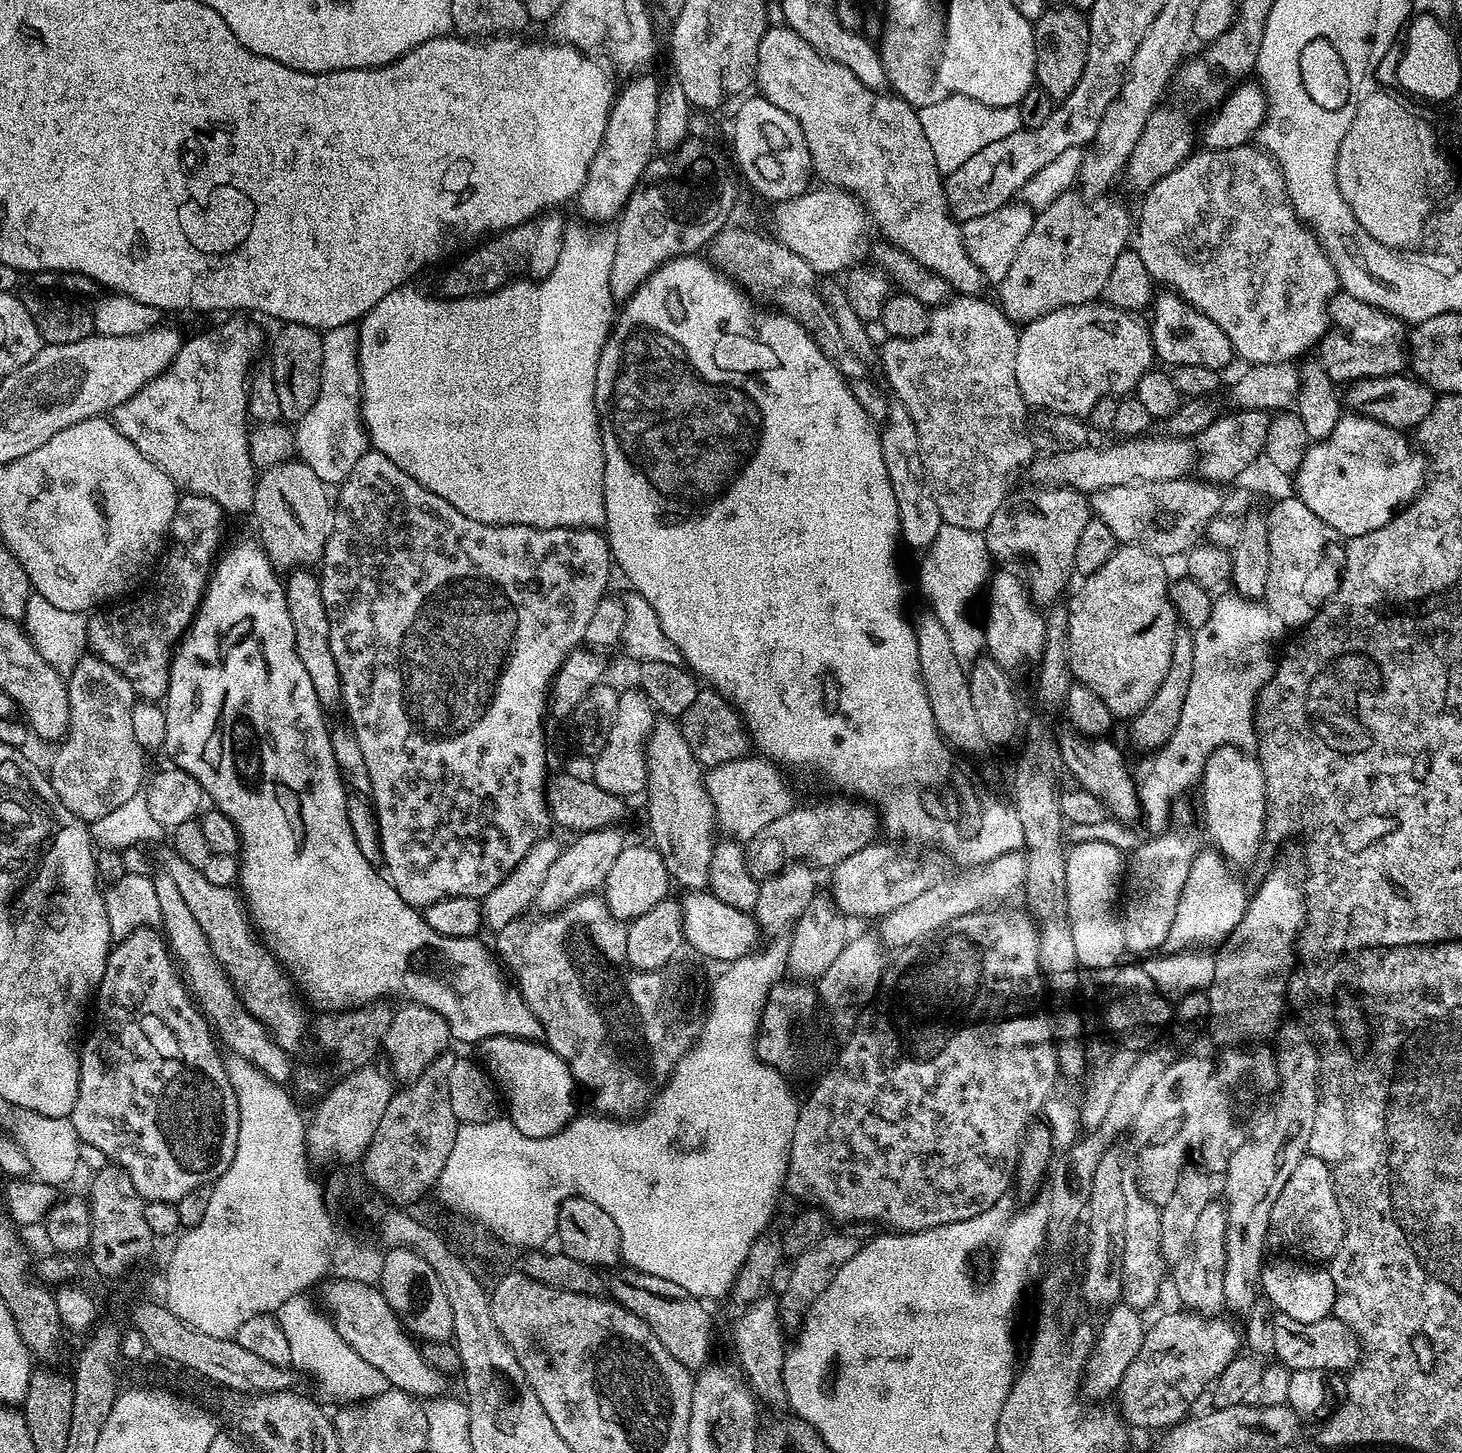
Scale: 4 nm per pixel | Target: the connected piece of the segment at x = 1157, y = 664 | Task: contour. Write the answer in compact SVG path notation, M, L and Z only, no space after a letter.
M1137 544L1117 547L1112 557L1083 581L1084 585L1066 604L1069 616L1068 662L1073 681L1093 692L1117 721L1131 721L1132 717L1146 710L1150 698L1158 694L1166 670L1170 670L1178 621L1168 598L1170 575L1164 564L1161 557Z

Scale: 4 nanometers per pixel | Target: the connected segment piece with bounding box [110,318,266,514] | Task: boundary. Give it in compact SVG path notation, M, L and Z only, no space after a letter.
M228 318L221 328L205 336L185 339L174 362L158 378L154 378L138 394L113 408L110 420L117 430L152 460L176 483L177 489L194 496L205 496L224 509L225 513L247 513L256 493L258 469L252 465L248 449L250 417L248 415L248 381L260 347L266 336L248 318Z

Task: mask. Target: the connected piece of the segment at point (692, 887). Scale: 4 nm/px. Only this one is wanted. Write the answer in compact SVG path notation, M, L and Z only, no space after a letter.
M658 718L654 722L652 732L648 735L646 745L646 766L648 767L648 832L652 835L651 847L658 850L664 860L673 885L681 884L681 889L698 892L708 888L710 874L710 858L714 847L712 835L717 835L718 825L716 811L712 799L704 789L704 772L701 764L690 754L690 746L686 746L686 738L682 738L679 723L672 718Z

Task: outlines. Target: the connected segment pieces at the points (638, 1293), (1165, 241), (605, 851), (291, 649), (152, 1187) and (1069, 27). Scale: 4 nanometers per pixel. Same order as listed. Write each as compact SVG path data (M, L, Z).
M616 1276L606 1284L607 1295L628 1312L633 1312L639 1320L648 1324L649 1330L662 1342L662 1346L674 1359L689 1370L705 1367L712 1352L712 1316L703 1308L699 1299L688 1299L681 1295L661 1295L657 1291L643 1288L639 1283L627 1284Z
M1245 146L1243 148L1217 148L1215 150L1196 150L1192 155L1180 163L1170 174L1161 176L1152 183L1151 188L1143 193L1144 205L1138 212L1138 229L1134 234L1134 251L1142 258L1146 270L1157 285L1163 286L1167 291L1175 292L1181 296L1190 307L1196 308L1210 322L1214 322L1230 338L1232 351L1237 357L1245 361L1245 365L1254 364L1287 364L1299 361L1303 352L1317 347L1320 339L1328 332L1330 321L1328 318L1328 301L1341 291L1340 280L1329 260L1324 247L1316 239L1308 225L1301 222L1294 206L1288 197L1284 179L1276 159L1269 156L1259 146Z
M616 826L606 827L601 830L585 832L577 835L568 848L550 866L548 874L540 887L535 901L535 909L540 910L543 915L555 915L566 906L579 900L583 896L589 896L603 887L606 875L614 867L614 861L618 854L626 847L626 839L620 833L621 829Z
M255 539L244 540L241 544L234 545L228 553L226 552L215 561L208 578L204 599L196 610L192 625L180 637L180 642L173 651L172 664L168 667L168 695L162 707L166 714L164 748L172 755L171 763L194 777L204 787L204 793L208 795L215 811L224 814L238 830L240 835L238 884L248 884L248 888L312 888L312 928L304 924L304 928L300 928L300 940L292 940L292 932L288 932L288 928L276 928L276 932L280 932L280 944L300 944L300 948L304 948L308 956L320 956L320 960L328 956L328 960L332 960L332 992L328 992L328 1000L344 1000L348 1009L372 1004L381 998L391 998L390 996L400 1000L396 1002L421 1004L448 1020L452 1040L456 1042L461 1040L464 1044L479 1045L483 1041L493 1040L498 1036L512 1036L518 1040L532 1040L539 1037L541 1035L539 1022L534 1018L534 1014L530 1014L522 997L511 987L508 989L504 985L505 973L497 957L490 951L489 945L487 948L480 938L471 936L446 938L430 930L423 915L411 904L407 904L381 873L381 877L376 873L379 871L373 864L366 862L366 858L362 858L362 850L358 850L354 842L354 834L350 830L350 822L346 818L346 802L349 793L342 783L340 768L334 762L330 728L329 725L324 725L326 712L318 694L314 694L314 682L310 682L310 677L306 675L306 666L302 666L302 661L298 658L298 650L294 646L294 626L290 622L281 577L276 577L279 576L277 569L272 567L272 561L264 555L263 548Z
M148 930L131 932L108 953L106 970L94 997L94 1012L96 1008L100 1021L84 1048L82 1044L79 1049L78 1098L70 1119L81 1145L89 1144L108 1159L105 1161L122 1169L145 1202L176 1204L191 1192L215 1184L234 1162L240 1129L238 1098L234 1086L230 1086L225 1061L216 1053L207 1021L197 1011L188 1013L176 1008L180 984L172 973L165 945L152 934Z
M1048 6L1034 22L1032 33L1036 39L1036 84L1050 94L1053 102L1065 100L1078 86L1078 78L1082 78L1086 66L1090 38L1087 15L1078 8Z

